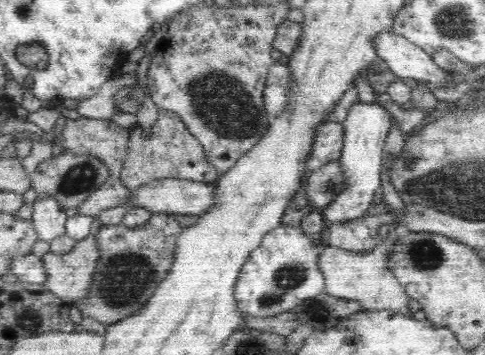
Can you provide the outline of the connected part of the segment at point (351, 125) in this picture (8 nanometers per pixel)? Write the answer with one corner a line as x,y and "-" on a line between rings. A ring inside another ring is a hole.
358,101
347,110
344,121
345,140
340,165
344,171
344,190
338,192
336,200
320,210
327,225
342,223
363,217
372,204
372,198
380,185
380,166
383,165
385,140
392,128
392,115
377,101
368,104

